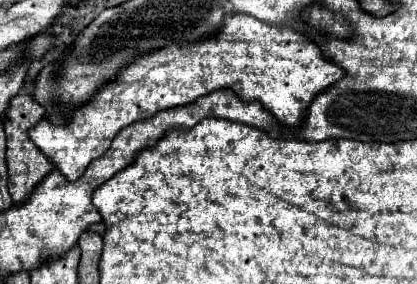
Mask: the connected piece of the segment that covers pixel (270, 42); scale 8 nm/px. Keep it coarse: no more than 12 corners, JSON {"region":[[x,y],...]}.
{"region":[[291,28],[221,34],[131,62],[31,140],[69,180],[117,132],[233,88],[297,128],[345,72]]}

